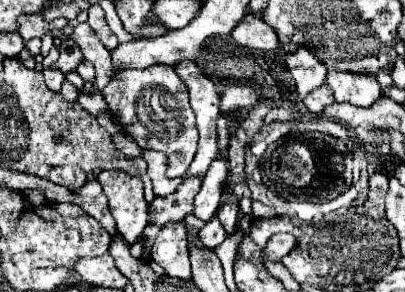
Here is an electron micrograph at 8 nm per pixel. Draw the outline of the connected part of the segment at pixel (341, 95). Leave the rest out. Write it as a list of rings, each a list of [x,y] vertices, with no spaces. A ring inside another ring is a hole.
[[[331,70],[327,74],[327,84],[337,102],[349,102],[359,108],[367,108],[381,98],[381,88],[373,74]]]

